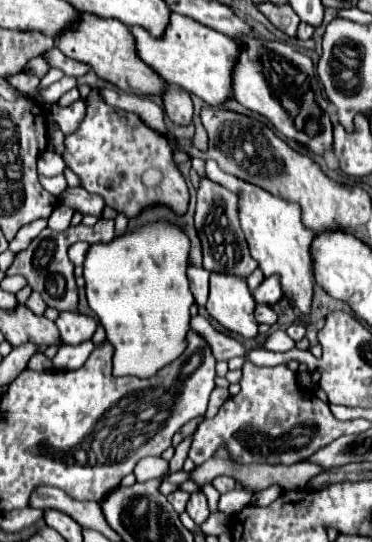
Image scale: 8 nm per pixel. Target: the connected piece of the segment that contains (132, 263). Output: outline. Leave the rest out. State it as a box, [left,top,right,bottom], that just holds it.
[85,223,193,377]

